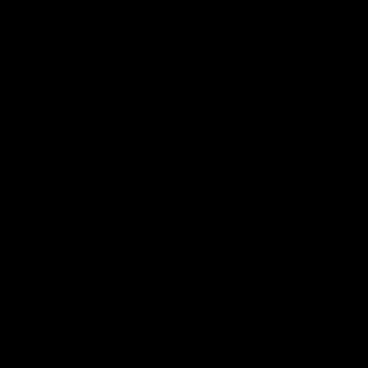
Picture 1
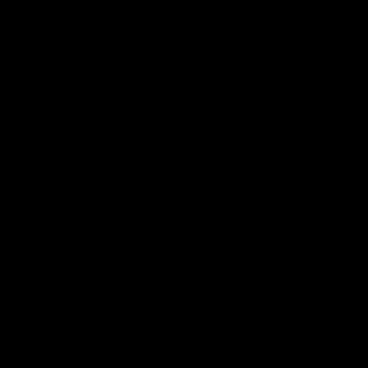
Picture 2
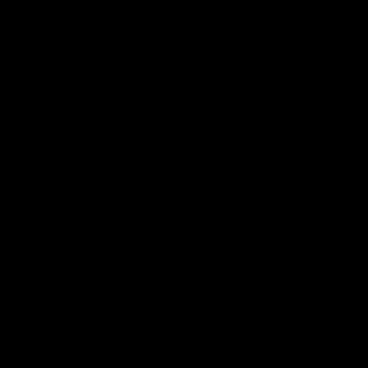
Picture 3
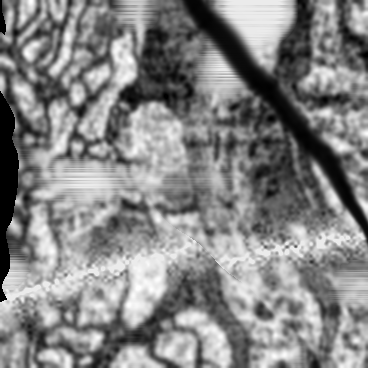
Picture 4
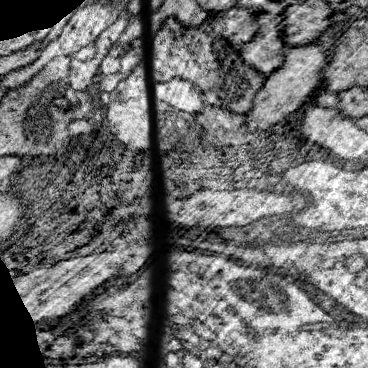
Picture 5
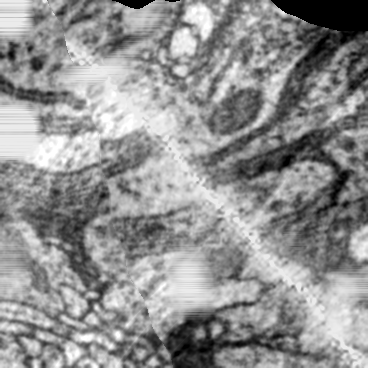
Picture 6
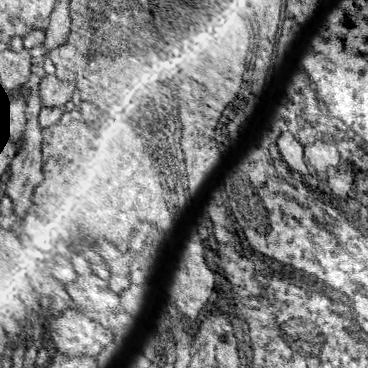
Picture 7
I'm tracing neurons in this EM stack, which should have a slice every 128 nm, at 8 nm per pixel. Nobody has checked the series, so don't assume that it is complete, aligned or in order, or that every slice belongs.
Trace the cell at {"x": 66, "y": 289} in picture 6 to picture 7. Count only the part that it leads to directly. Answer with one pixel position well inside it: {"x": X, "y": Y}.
{"x": 53, "y": 94}

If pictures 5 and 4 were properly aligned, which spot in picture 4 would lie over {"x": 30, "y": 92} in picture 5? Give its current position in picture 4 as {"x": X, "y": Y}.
{"x": 91, "y": 19}

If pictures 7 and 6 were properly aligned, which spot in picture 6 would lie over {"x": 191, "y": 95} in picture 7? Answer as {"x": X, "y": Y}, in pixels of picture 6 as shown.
{"x": 55, "y": 168}

